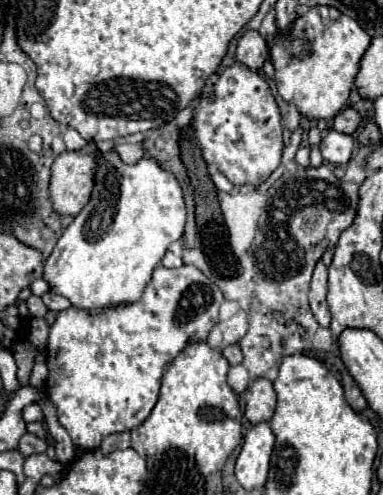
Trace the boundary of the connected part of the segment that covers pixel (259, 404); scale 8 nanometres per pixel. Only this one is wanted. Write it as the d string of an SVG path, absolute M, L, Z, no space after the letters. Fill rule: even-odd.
M257 378L245 392L245 416L251 424L269 422L275 412L277 394L273 382L267 378Z

